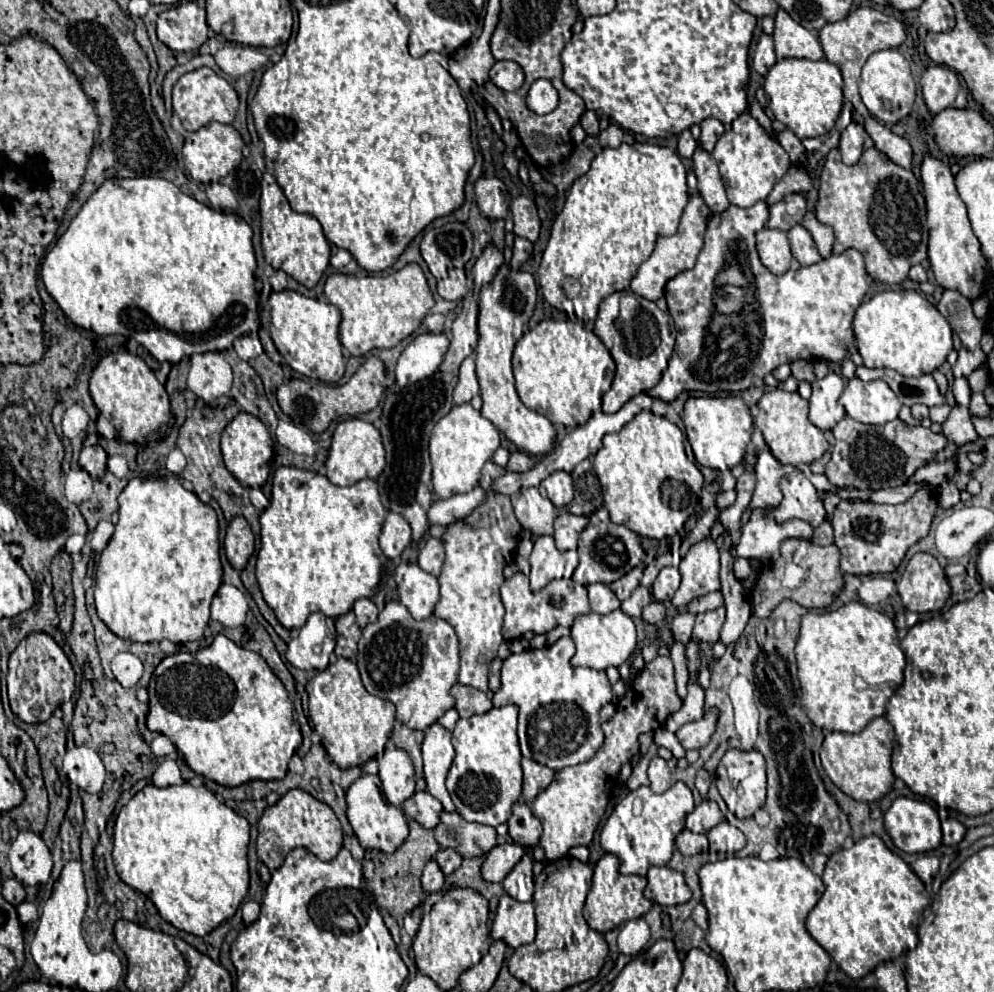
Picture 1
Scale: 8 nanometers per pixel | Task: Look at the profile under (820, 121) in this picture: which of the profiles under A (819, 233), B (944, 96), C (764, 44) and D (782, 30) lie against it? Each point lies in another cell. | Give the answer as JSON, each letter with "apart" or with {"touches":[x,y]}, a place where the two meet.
{"A":"apart","B":"apart","C":{"touches":[770,68]},"D":{"touches":[800,57]}}

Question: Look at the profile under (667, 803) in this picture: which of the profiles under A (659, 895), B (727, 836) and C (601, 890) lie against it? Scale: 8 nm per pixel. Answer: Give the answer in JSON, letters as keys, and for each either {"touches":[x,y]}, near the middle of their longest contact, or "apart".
{"A":{"touches":[655,865]},"B":"apart","C":{"touches":[620,866]}}

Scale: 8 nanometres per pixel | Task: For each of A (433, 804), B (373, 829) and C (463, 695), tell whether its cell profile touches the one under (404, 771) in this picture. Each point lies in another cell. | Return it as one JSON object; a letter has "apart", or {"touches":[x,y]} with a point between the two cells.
{"A":{"touches":[408,798]},"B":{"touches":[383,794]},"C":"apart"}

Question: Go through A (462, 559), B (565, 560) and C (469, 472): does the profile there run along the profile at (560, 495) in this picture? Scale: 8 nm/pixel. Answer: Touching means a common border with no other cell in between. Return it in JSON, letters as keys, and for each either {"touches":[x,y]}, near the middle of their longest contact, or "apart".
{"A":"apart","B":"apart","C":"apart"}

